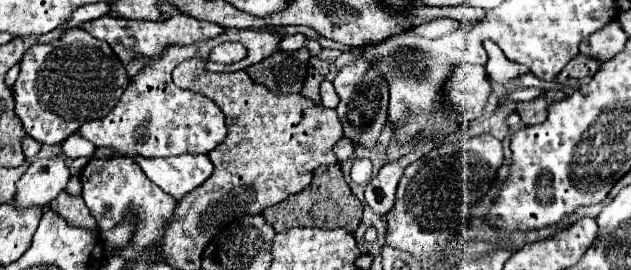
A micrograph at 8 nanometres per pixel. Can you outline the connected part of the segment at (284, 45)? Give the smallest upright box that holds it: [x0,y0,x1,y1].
[280,34,306,50]

